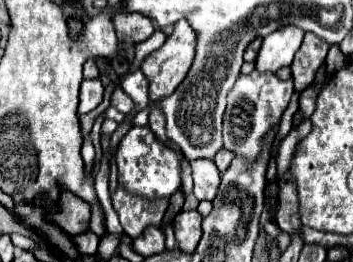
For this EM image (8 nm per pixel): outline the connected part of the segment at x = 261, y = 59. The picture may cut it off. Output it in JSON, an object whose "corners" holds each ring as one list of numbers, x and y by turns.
{"corners":[[295,25,279,27,279,31,273,31,263,39,255,67,259,71,271,71,271,73,275,73,281,67,289,67,297,49,301,47,303,35,305,33]]}

